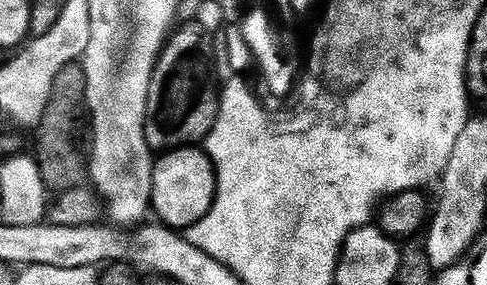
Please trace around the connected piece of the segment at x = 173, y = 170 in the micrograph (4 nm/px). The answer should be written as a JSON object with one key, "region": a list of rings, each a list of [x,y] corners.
{"region":[[[197,145],[175,146],[153,163],[150,172],[150,204],[157,221],[171,228],[185,228],[203,218],[214,199],[214,165]]]}

